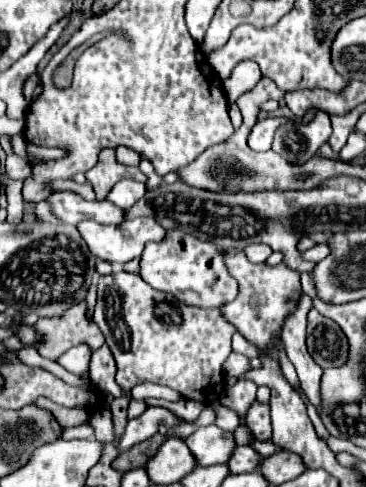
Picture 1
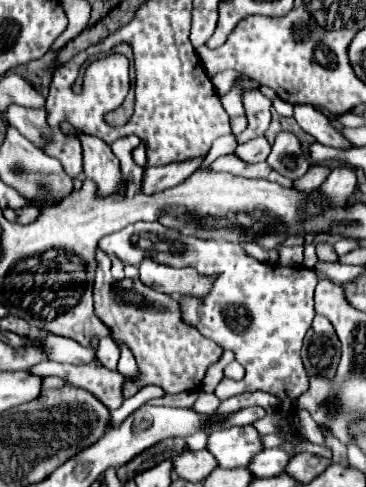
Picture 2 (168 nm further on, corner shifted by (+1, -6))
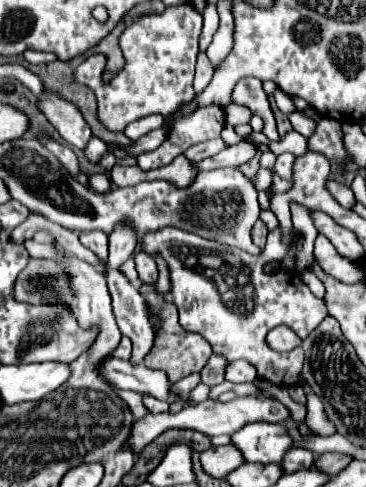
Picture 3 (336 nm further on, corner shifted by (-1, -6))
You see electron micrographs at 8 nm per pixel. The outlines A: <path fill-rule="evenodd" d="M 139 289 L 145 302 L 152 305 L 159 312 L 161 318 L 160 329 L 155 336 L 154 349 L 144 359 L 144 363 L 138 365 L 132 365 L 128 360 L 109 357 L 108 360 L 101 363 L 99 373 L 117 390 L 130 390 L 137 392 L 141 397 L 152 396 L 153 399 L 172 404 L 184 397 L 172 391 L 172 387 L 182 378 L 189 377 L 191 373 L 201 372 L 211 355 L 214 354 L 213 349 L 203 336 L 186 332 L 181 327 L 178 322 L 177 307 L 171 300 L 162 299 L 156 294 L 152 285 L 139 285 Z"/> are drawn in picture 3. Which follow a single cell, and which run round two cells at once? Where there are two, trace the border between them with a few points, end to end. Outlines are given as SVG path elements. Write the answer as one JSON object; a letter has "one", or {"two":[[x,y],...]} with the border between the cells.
{"A":{"two":[[144,362],[148,367],[163,370],[175,383]]}}

